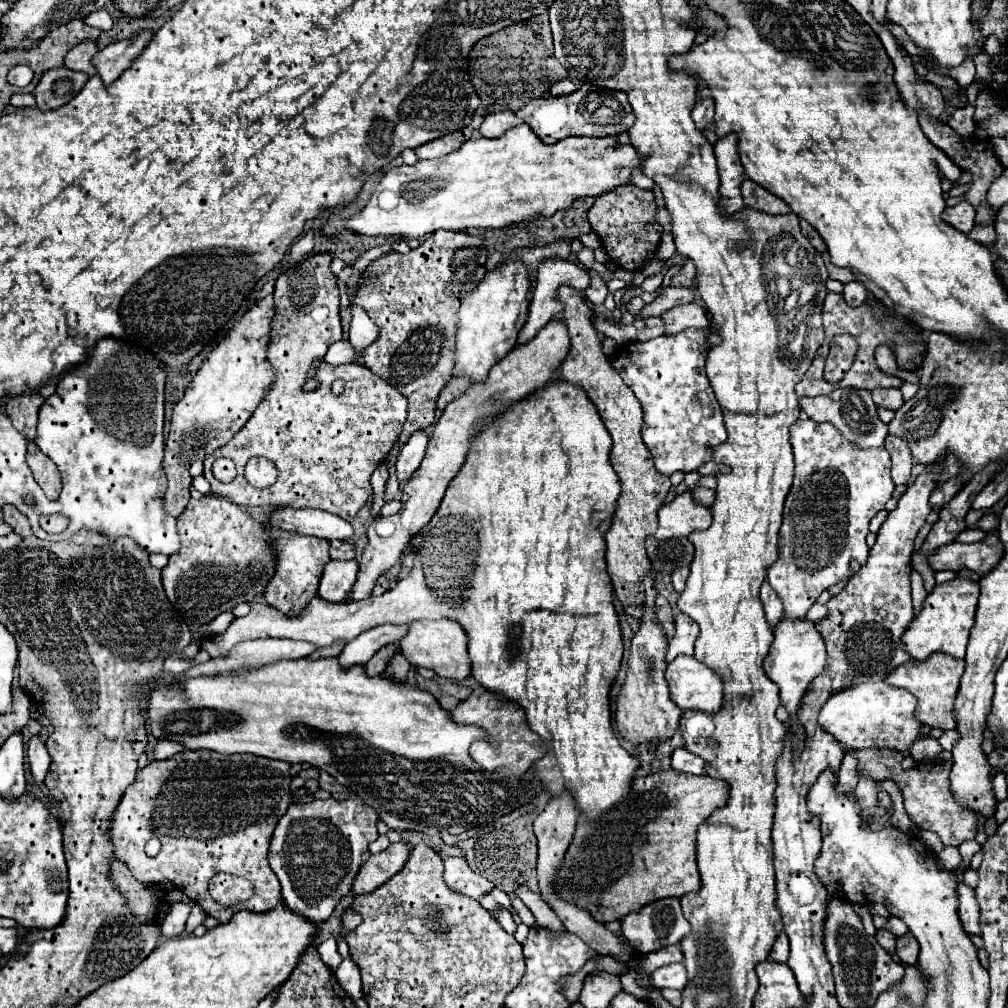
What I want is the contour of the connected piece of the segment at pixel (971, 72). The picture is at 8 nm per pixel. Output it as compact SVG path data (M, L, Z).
M971 58L967 59L960 66L947 70L940 68L940 73L943 76L951 76L959 84L960 87L968 87L974 81L976 70Z

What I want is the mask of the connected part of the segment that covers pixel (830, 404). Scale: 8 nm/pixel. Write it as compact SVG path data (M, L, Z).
M837 388L827 396L815 396L815 398L799 398L799 408L809 414L815 422L831 422L847 440L853 444L859 444L861 448L879 448L885 442L887 426L877 418L877 406L871 398L869 390L857 390L857 388Z

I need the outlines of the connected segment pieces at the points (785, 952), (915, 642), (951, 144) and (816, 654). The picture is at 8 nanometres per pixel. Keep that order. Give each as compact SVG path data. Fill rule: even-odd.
M783 932L777 936L777 940L775 940L769 956L775 962L787 962L787 958L789 958L789 940L787 940L787 936Z
M955 578L943 584L935 584L935 588L927 594L921 612L911 620L911 624L903 632L903 650L915 660L923 660L933 652L947 652L953 658L965 658L969 632L975 620L977 598L979 584L969 578Z
M925 108L919 110L919 124L921 124L921 130L925 132L925 136L927 136L939 150L943 150L963 172L969 172L969 174L971 174L971 188L965 192L965 200L975 208L975 212L977 212L975 222L977 222L977 224L991 224L991 222L993 222L993 212L991 212L991 208L987 206L985 196L987 196L987 188L991 186L991 182L993 182L995 178L999 178L1001 172L1003 172L1003 166L1001 166L999 158L997 158L995 152L993 152L991 138L981 140L981 138L977 138L975 134L963 138L963 136L959 136L953 128L949 128L945 122L939 122L935 116L931 116Z
M783 616L777 624L777 628L773 630L773 644L767 652L767 658L763 660L763 668L765 668L765 674L779 686L781 690L781 704L789 710L789 720L791 724L797 728L795 736L797 736L797 742L795 742L795 750L803 748L803 730L797 726L797 720L795 720L795 712L799 708L799 702L807 690L807 686L811 684L811 680L815 676L819 676L819 672L823 672L825 668L825 642L823 642L823 636L819 634L819 630L815 628L813 622L809 622L807 618L801 618L801 620L791 620L787 616Z

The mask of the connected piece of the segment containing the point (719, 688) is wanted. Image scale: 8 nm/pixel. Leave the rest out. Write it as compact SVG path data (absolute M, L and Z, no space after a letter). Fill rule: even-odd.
M677 656L665 670L665 680L669 684L671 700L681 710L703 710L703 712L717 712L723 704L723 682L721 678L707 668L705 664L697 662L693 656Z

